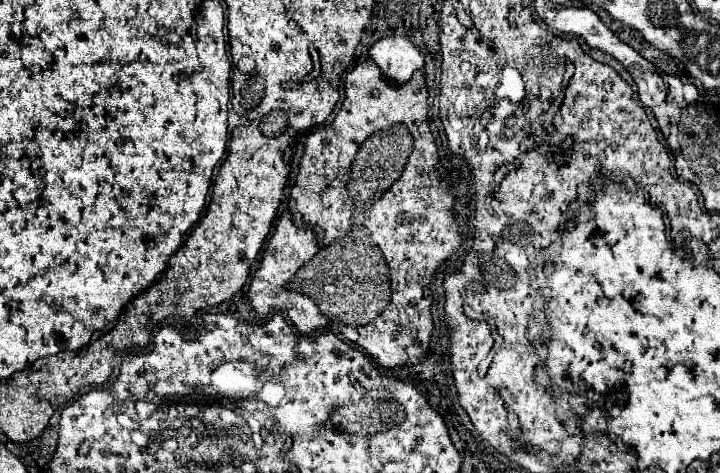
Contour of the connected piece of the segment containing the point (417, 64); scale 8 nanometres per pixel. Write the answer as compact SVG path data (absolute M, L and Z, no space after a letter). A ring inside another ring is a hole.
M386 36L378 40L370 48L368 58L376 62L382 74L396 84L406 84L412 74L424 66L422 52L412 46L406 36Z

